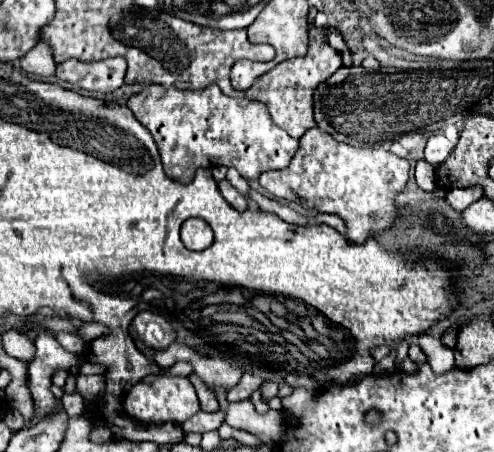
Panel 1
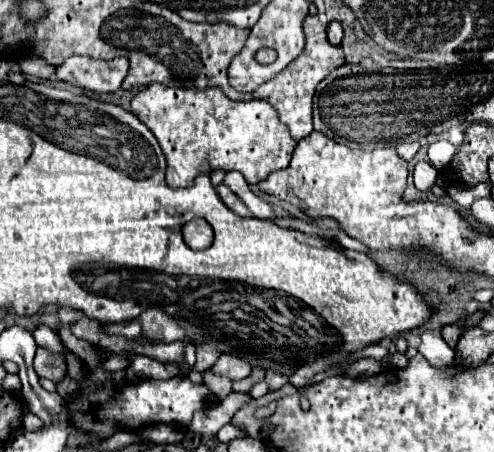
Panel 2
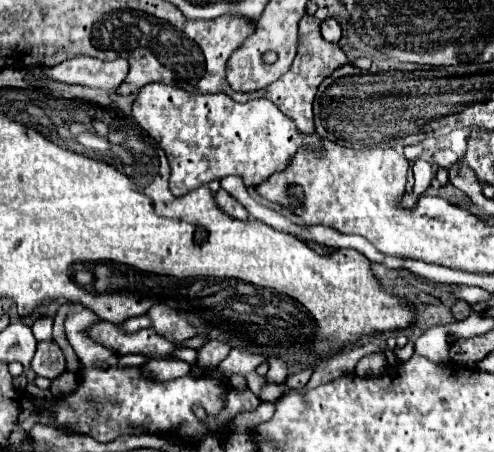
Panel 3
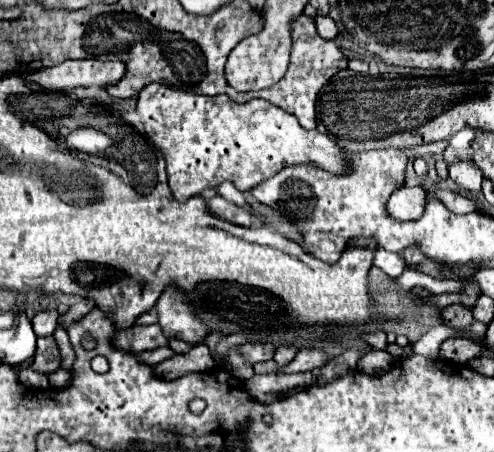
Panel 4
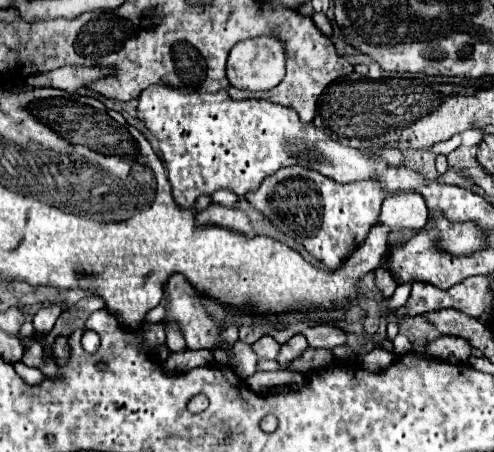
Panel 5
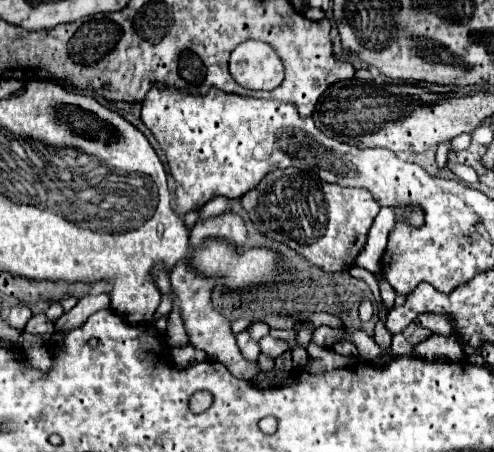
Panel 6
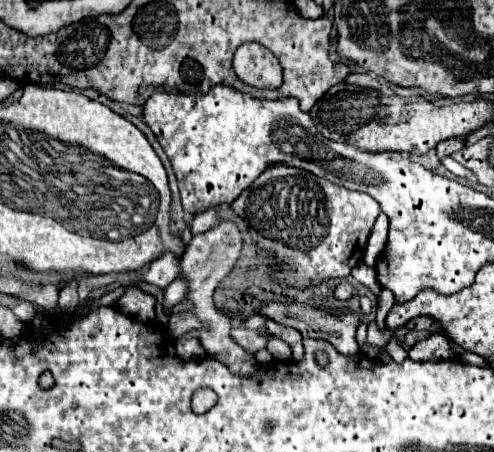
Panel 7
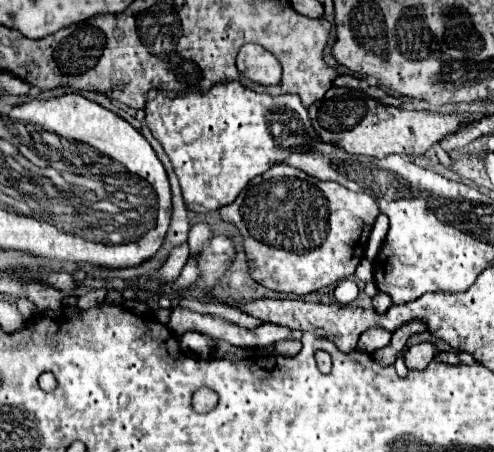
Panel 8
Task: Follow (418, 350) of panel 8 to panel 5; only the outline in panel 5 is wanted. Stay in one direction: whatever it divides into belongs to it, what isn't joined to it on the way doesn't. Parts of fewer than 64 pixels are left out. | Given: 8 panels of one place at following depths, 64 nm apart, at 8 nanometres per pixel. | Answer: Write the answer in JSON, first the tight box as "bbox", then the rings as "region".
{"bbox":[426,336,470,363],"region":[[[441,336],[426,344],[426,354],[436,360],[450,363],[467,363],[470,358],[470,343],[457,336]]]}

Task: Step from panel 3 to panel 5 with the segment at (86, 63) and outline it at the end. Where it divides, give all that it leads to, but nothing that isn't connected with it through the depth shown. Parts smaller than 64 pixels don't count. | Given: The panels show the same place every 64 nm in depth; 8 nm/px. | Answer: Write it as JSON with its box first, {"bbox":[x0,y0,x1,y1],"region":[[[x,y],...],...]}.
{"bbox":[26,66,112,92],"region":[[[64,66],[54,72],[29,76],[26,84],[33,87],[52,87],[66,90],[66,92],[76,92],[84,86],[88,86],[92,80],[112,74],[112,70],[106,68],[74,68],[74,66]]]}

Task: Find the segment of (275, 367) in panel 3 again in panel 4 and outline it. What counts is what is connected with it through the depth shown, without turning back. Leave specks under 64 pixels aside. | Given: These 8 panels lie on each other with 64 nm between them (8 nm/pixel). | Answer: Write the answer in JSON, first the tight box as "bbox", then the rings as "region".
{"bbox":[274,346,298,364],"region":[[[282,346],[282,348],[278,348],[278,350],[276,350],[274,360],[276,360],[278,364],[288,364],[288,362],[296,356],[296,352],[298,352],[298,348],[296,348],[296,346]]]}

